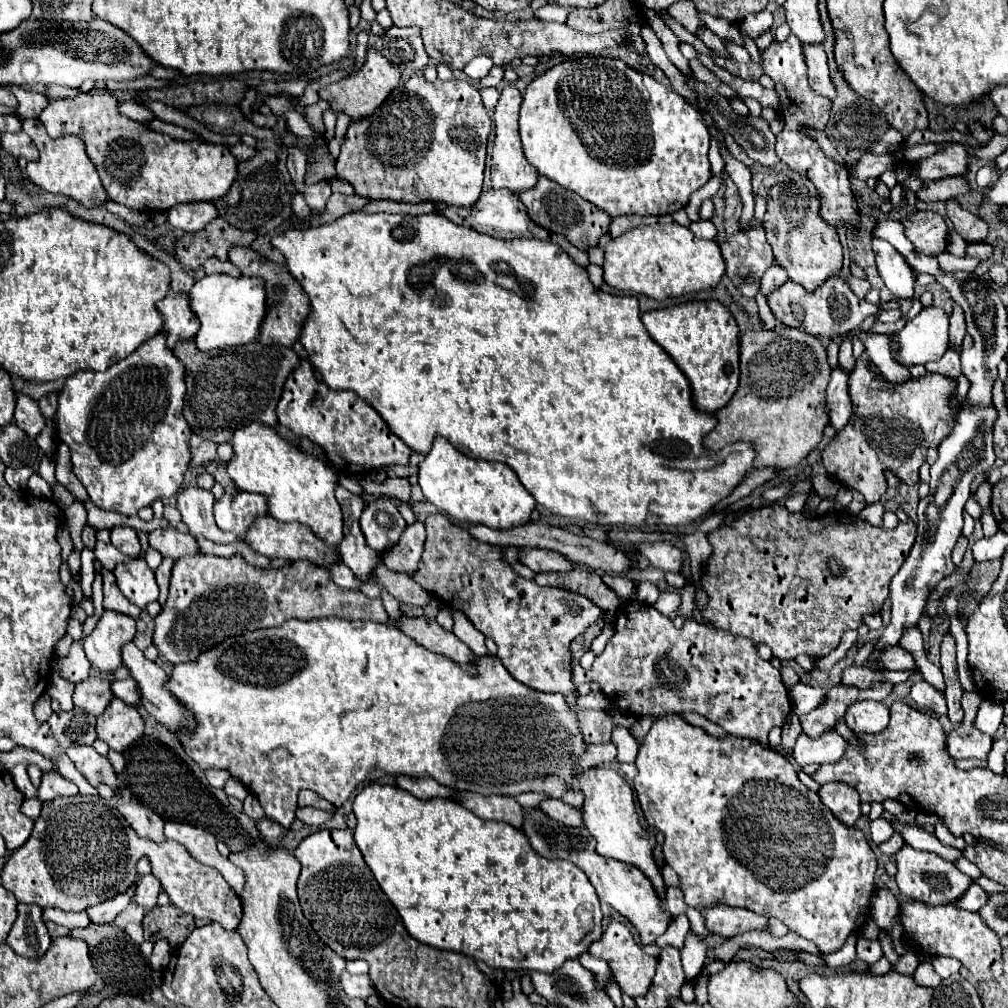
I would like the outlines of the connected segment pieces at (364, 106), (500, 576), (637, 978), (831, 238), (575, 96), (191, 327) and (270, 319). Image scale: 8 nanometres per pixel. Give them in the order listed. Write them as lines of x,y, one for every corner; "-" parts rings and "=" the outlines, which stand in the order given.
369,48
367,50
367,60
361,66
361,70
357,70
349,78
343,78
339,82
333,82
333,84
321,88
319,96
321,96
321,100
329,102
329,108
333,112
337,112
337,114
343,112
351,120
363,120
363,118
371,116
371,112
375,112
381,106
381,102
397,88
399,78
401,78
399,68
393,66
387,58
383,58
383,54
379,54
375,48
=
433,514
427,516
425,520
427,528
427,540
425,540
425,550
419,562
419,570
415,572
413,580
417,580
427,592
439,596
443,604
461,610
473,626
483,632
485,636
493,638
495,644
499,646
499,660
501,664
515,676
515,680
527,684
529,688
537,688
539,692
559,692
567,696
567,704
575,708
575,696
577,688
571,680
571,652
569,644
575,636
583,634
591,624
595,624
603,610
595,606
587,596
567,592
561,588
541,588
533,580
523,580
519,578
511,566
499,556
497,546
483,544
469,536
465,528
453,526
443,514
=
611,920
609,926
603,930
601,940
597,940
595,944
591,944
589,954
595,956
595,958
603,958
611,966
611,970
613,970
617,982
619,982
621,992
625,992
625,994
629,994
629,996
635,998
635,996
643,996
649,990
651,980
655,976
655,968
657,968
657,958
645,954
635,944
633,934
629,932
629,928
625,924
621,924
617,920
=
795,182
775,184
767,194
767,212
763,216
763,226
767,230
767,240
773,248
775,262
787,270
789,280
801,284
805,290
815,290
827,278
839,274
839,270
843,266
843,250
841,250
839,236
837,236
835,228
831,228
829,224
823,222
823,218
819,214
819,200
813,194
809,194
809,190
805,186
799,188
=
581,58
581,60
565,60
557,66
553,66
551,70
547,70
545,74
541,74
539,78
535,78
525,94
523,94
523,104
521,104
521,118
519,118
519,134
521,134
521,144
523,144
523,152
525,158
539,170
541,176
551,178
553,182
561,184
567,190
573,190
575,194
579,194
581,198
589,200
591,204
595,204
597,208
609,212
613,218
623,216
623,214
639,214
639,216
663,216
663,214
671,214
679,208
683,208
689,202
689,196
699,190
709,178
709,160
707,160
707,150
709,150
709,130
707,124
703,122
701,114
689,106
677,92
669,90
667,86
663,86
661,82
657,82
653,76
633,70
629,68
625,62
621,60
611,60
611,58
=
169,294
155,304
163,316
163,334
167,336
167,348
175,348
181,340
191,340
199,328
197,318
191,314
187,294
=
249,246
247,248
231,248
229,252
229,260
241,270
243,276
257,276
265,280
265,290
267,290
267,312
261,324
261,332
257,336
257,342
261,344
283,344
283,346
293,346
293,342
297,342
301,326
307,318
307,314
311,312
311,304
309,298
305,294
305,290
301,288
301,284
289,274
289,270
285,266
279,266
263,256
259,256
257,252
253,252

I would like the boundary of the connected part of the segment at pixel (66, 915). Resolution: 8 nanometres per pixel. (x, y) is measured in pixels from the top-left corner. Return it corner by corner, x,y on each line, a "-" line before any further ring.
43,908
43,920
45,922
57,922
69,930
73,928
81,928
81,926
89,926
91,920
85,912
63,912
63,910
57,910
57,908

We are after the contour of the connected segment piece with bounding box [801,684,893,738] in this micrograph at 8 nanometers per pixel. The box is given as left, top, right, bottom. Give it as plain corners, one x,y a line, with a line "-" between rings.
837,684
827,690
825,700
815,710
801,716
803,732
807,732
811,738
817,738
827,728
835,728
835,722
845,716
849,704
859,700
885,700
891,694
891,690
893,684
875,684
875,688
865,688
865,690

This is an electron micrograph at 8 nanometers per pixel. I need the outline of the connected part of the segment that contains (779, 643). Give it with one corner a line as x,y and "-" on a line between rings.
783,502
763,504
737,516
731,526
721,524
707,534
713,554
699,580
701,590
707,594
707,606
701,612
703,622
745,636
755,644
767,644
779,660
793,660
799,654
823,658
837,648
845,630
861,626
861,616
881,610
887,600
887,584
907,558
915,532
913,520
901,522
895,530
885,530
843,510
805,518
787,512

